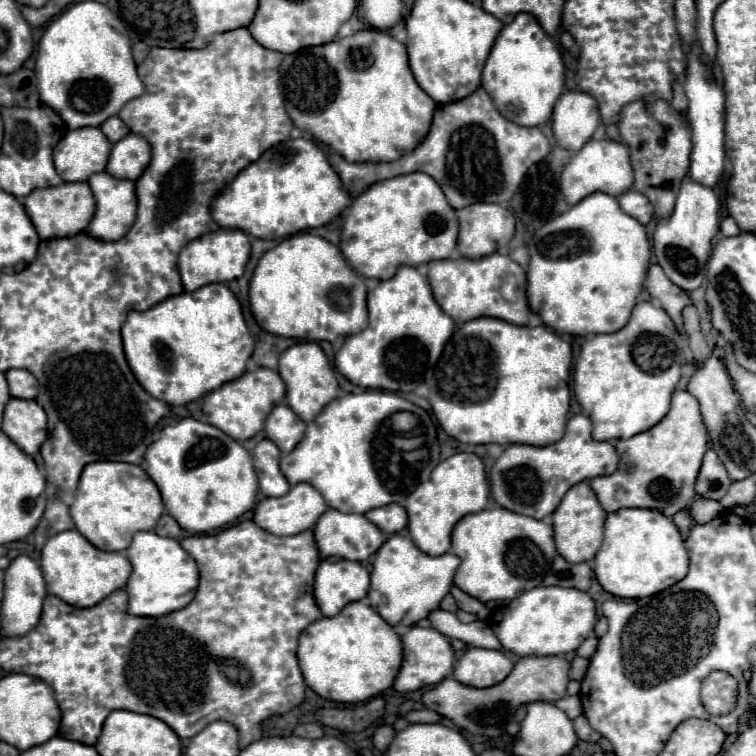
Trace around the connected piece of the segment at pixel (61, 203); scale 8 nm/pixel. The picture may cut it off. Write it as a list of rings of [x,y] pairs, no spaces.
[[[64,182],[60,186],[32,190],[24,198],[24,208],[42,240],[74,236],[90,224],[90,218],[94,216],[94,196],[88,182]]]

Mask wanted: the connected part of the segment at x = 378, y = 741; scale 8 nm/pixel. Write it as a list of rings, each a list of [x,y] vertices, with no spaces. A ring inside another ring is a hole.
[[[380,726],[380,728],[374,732],[372,742],[374,742],[374,746],[376,746],[380,752],[386,752],[388,746],[390,746],[390,742],[392,742],[392,738],[394,738],[394,728],[390,728],[390,726]]]

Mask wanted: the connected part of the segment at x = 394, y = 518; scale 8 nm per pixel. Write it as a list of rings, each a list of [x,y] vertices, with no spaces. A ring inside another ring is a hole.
[[[390,504],[390,506],[368,510],[366,518],[370,518],[370,522],[374,522],[386,534],[396,534],[404,530],[408,524],[406,510],[400,504]]]

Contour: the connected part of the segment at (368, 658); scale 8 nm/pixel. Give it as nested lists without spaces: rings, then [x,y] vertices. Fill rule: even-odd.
[[[350,602],[340,614],[312,622],[300,636],[298,662],[306,684],[326,700],[364,702],[394,684],[402,664],[402,642],[374,608],[364,602]]]

